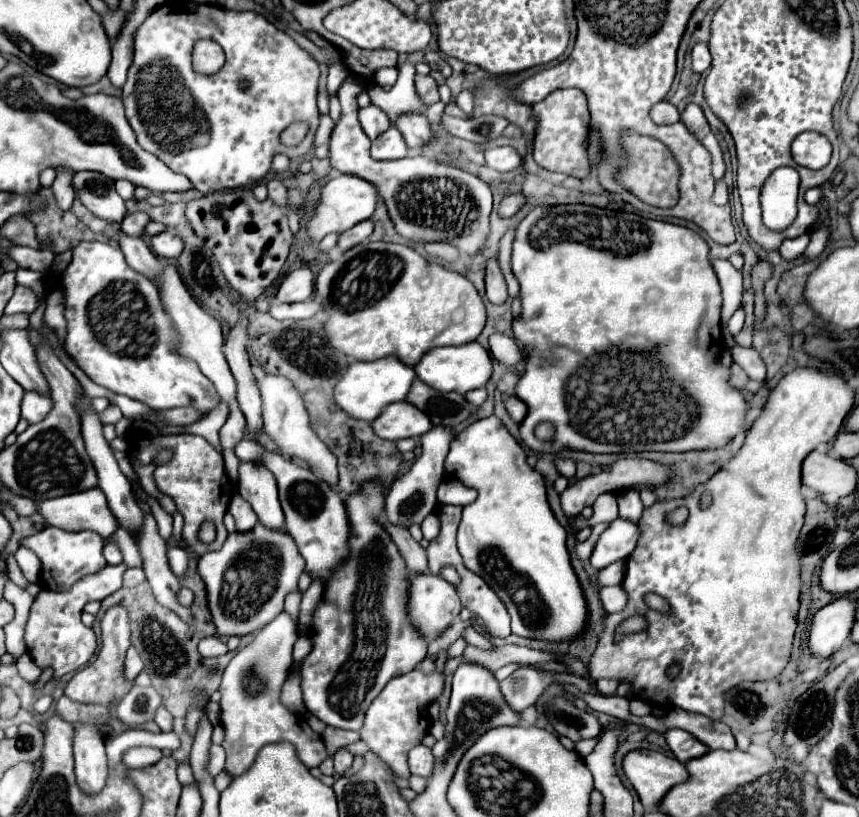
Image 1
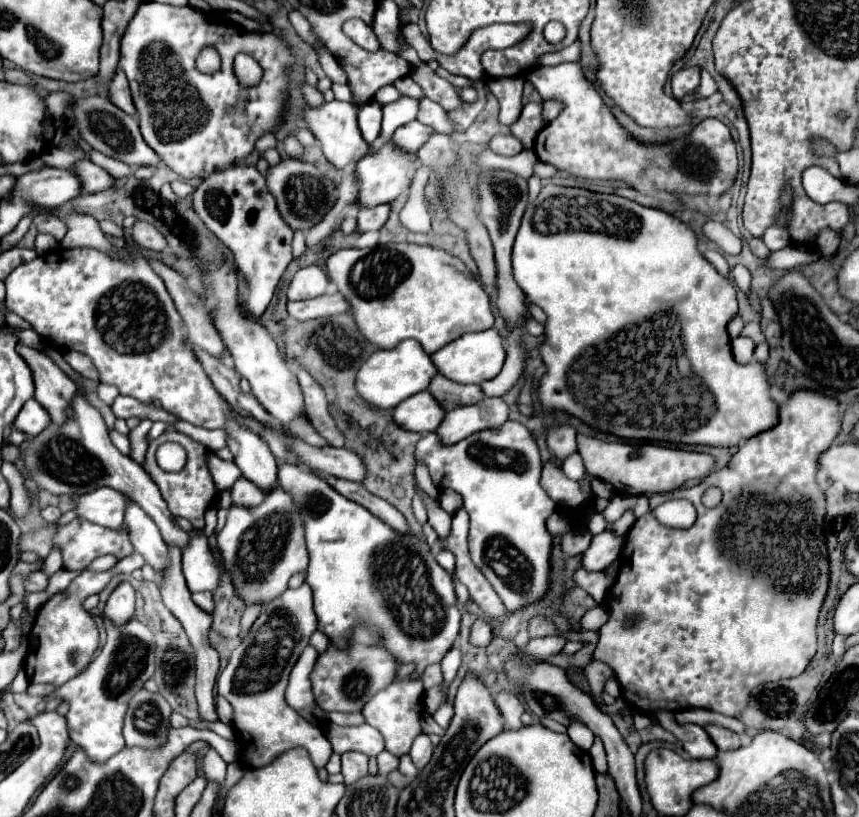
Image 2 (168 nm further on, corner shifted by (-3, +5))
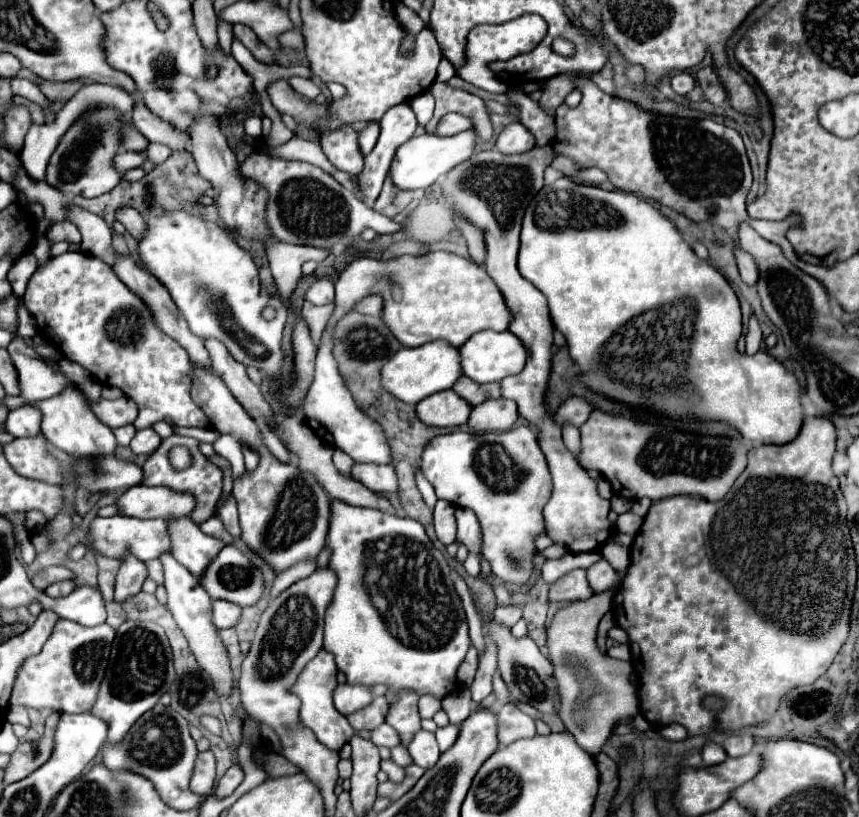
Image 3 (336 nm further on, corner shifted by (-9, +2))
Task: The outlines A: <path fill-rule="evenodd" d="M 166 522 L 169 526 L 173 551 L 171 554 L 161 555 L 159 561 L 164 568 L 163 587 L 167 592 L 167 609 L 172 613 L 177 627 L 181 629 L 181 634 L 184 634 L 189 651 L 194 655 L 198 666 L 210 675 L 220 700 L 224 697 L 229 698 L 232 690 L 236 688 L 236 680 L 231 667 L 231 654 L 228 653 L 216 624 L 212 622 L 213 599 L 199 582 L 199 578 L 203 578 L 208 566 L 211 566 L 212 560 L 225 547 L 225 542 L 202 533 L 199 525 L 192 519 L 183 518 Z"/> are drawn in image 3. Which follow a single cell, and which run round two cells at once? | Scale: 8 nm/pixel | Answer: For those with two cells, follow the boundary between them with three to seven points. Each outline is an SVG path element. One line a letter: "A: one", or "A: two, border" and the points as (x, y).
A: two, border (171, 553), (181, 565), (198, 578)

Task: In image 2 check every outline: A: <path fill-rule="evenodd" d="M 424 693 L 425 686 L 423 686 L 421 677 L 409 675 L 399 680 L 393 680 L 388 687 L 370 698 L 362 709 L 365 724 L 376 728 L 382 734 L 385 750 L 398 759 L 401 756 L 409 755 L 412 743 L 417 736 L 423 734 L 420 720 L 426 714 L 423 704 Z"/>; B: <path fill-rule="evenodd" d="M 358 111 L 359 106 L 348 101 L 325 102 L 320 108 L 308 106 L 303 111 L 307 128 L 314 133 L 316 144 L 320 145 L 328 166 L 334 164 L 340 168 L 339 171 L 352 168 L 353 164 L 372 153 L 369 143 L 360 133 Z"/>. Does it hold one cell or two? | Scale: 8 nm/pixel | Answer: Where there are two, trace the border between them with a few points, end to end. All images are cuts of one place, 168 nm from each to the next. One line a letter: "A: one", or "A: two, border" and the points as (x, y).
A: one
B: one

